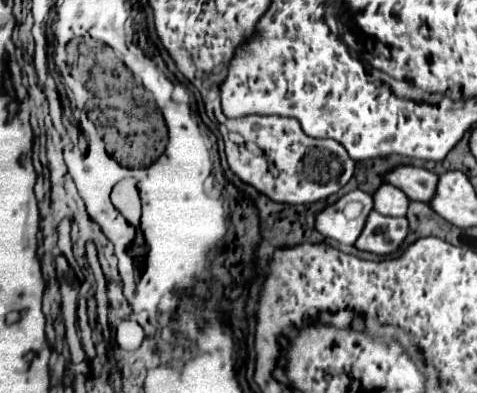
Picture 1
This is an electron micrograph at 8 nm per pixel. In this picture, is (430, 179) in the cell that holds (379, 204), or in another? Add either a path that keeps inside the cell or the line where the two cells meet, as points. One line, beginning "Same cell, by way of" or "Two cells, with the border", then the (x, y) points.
Two cells, with the border (383, 183), (389, 183), (392, 184), (394, 187), (398, 187), (400, 191), (403, 191), (408, 196), (408, 199), (411, 199), (411, 201)

